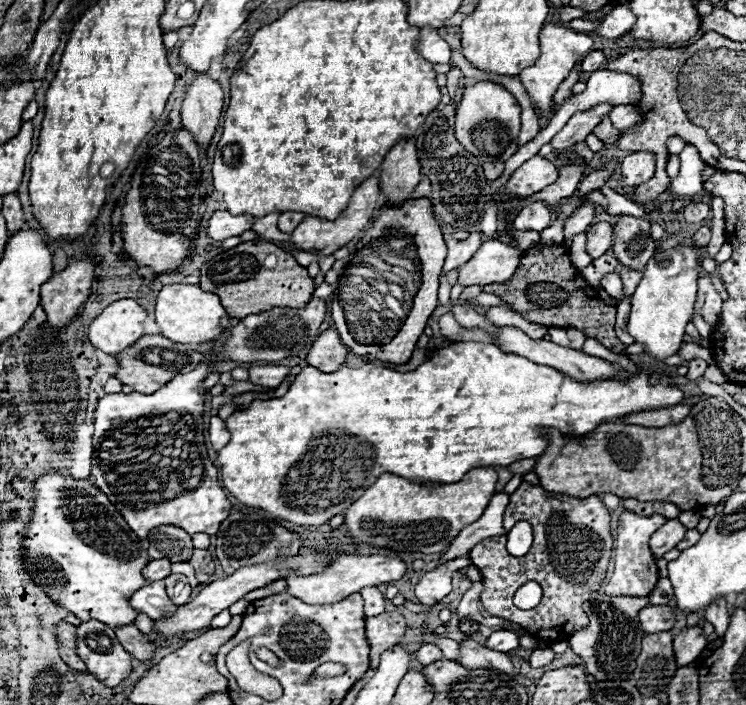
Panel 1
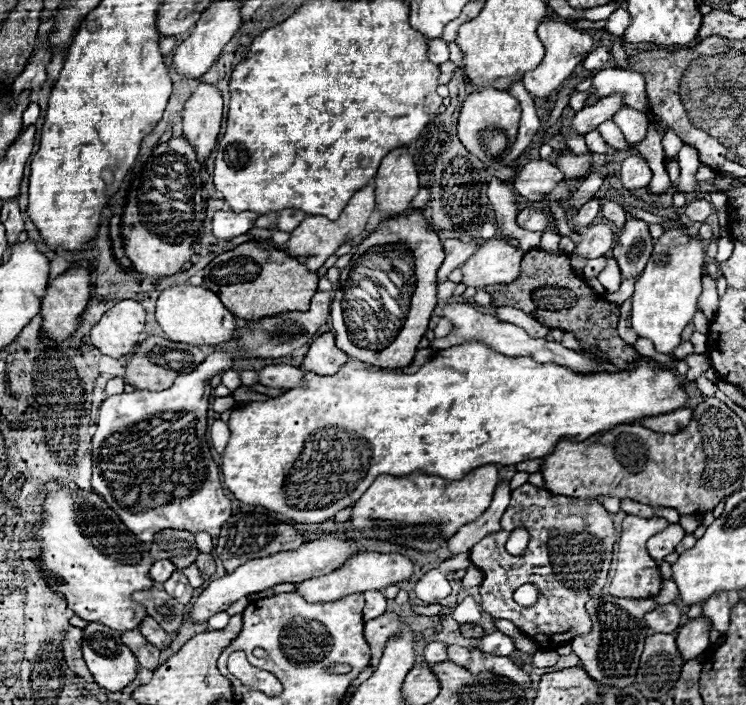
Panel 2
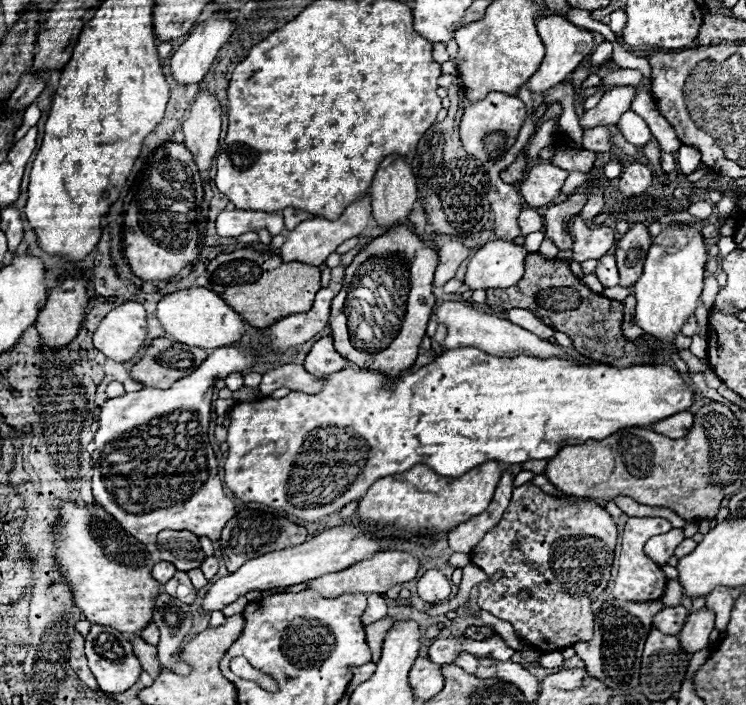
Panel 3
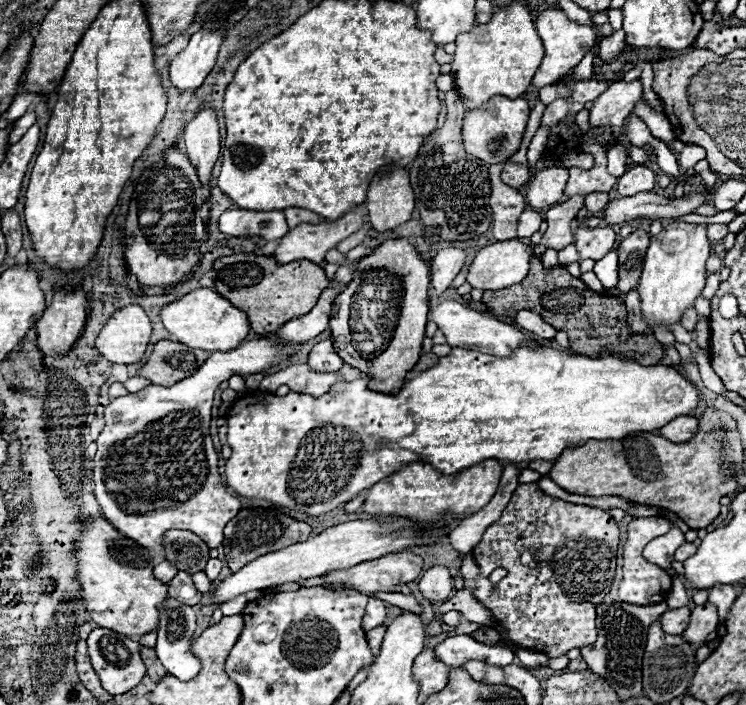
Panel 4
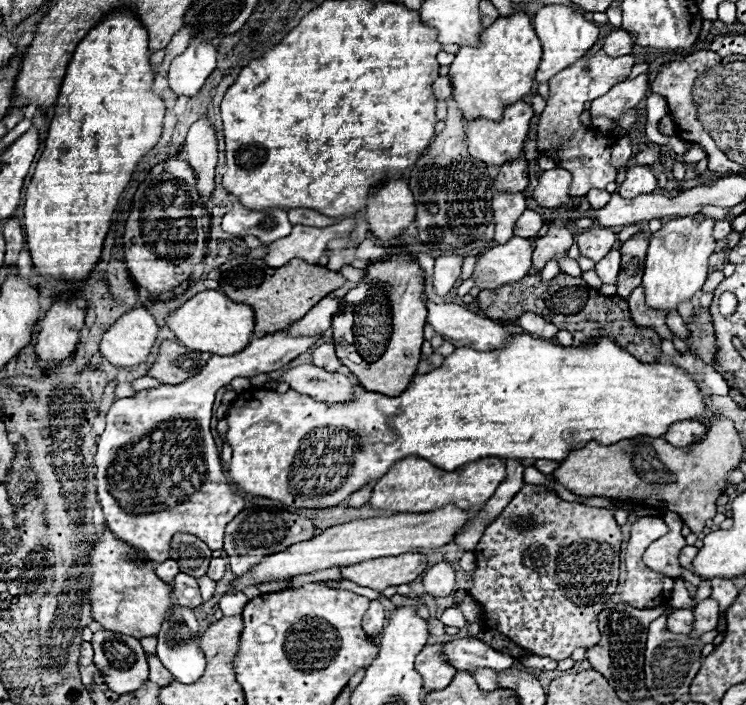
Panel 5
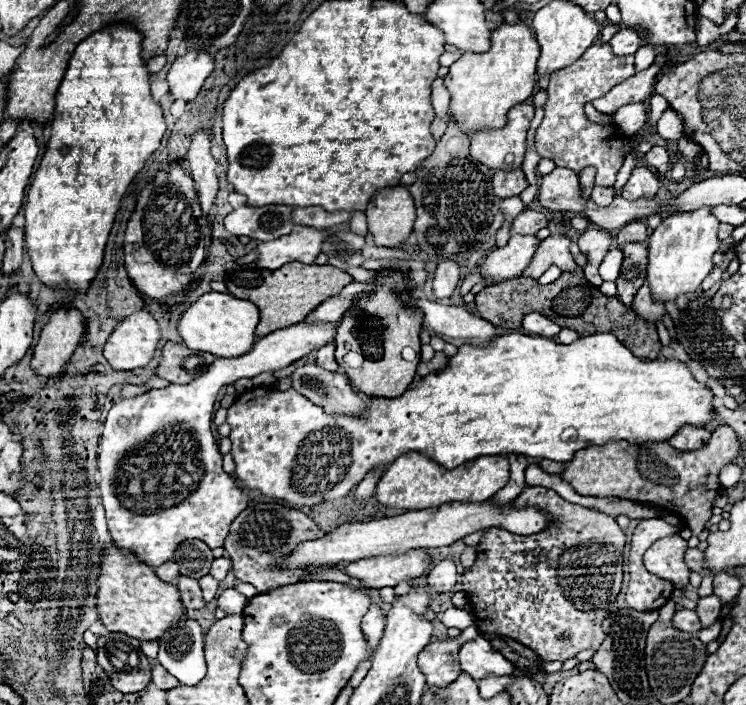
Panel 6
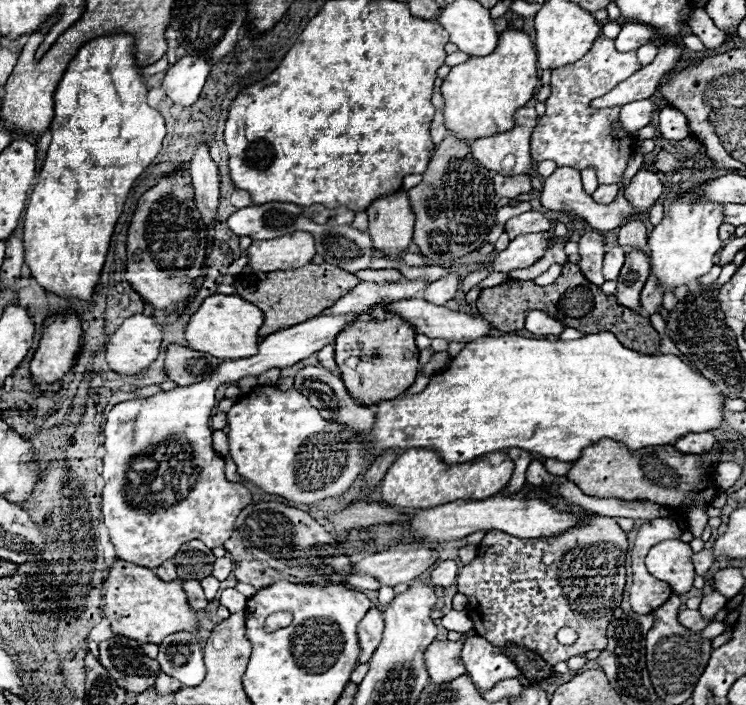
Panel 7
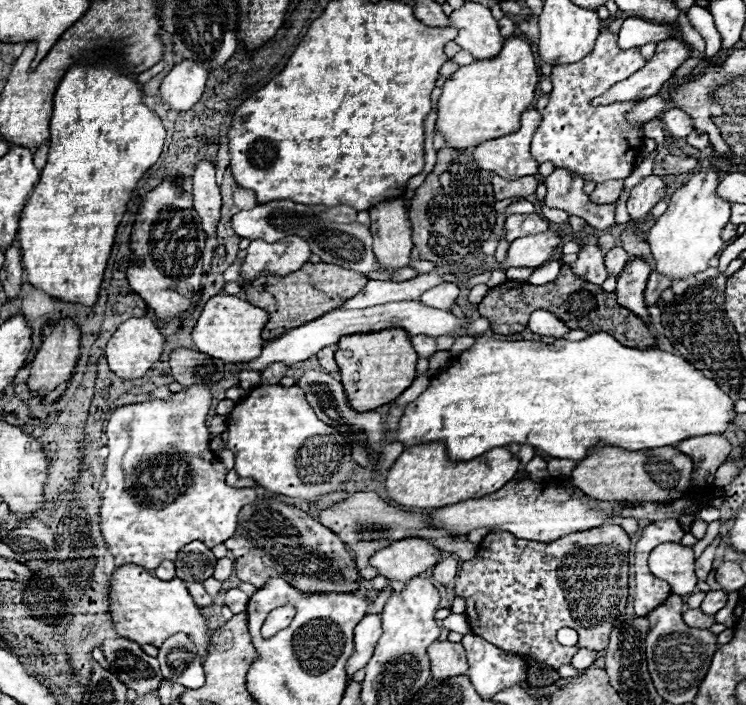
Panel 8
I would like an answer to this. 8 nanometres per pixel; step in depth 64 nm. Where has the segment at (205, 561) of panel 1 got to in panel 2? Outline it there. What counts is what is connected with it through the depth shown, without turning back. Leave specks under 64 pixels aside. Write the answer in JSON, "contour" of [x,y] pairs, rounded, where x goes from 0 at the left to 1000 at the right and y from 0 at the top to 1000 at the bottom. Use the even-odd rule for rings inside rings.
{"contour":[[[268,786],[263,794],[263,803],[268,806],[268,814],[273,823],[279,823],[290,811],[290,797],[287,797],[284,786]]]}

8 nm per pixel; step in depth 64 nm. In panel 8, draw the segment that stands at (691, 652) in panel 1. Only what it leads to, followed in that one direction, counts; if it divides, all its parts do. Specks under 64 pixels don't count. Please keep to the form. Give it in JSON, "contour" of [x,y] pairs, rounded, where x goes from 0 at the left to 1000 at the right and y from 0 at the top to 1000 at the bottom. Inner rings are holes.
{"contour":[[[957,837],[957,840],[946,840],[946,848],[938,860],[938,865],[944,865],[946,871],[960,871],[965,862],[971,862],[976,854],[976,843],[971,837]]]}

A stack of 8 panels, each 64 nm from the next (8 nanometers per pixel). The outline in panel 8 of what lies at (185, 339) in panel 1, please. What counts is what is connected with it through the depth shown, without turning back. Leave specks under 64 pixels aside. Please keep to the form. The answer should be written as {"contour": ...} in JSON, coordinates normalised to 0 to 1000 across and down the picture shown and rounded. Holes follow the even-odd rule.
{"contour":[[[292,417],[276,428],[276,434],[263,457],[263,465],[257,471],[257,482],[268,499],[273,499],[284,508],[295,508],[303,516],[332,513],[332,511],[346,508],[346,502],[354,491],[354,482],[349,474],[351,474],[351,465],[359,460],[359,454],[362,454],[362,448],[351,437],[338,434],[335,428],[322,426],[316,420]]]}

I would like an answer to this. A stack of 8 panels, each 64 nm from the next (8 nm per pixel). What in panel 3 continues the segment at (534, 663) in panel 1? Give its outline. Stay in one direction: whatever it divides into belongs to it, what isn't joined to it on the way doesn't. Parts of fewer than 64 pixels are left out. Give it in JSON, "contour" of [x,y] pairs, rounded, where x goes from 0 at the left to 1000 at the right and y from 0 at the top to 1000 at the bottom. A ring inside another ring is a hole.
{"contour":[[[737,925],[737,928],[727,928],[721,936],[724,945],[729,948],[751,948],[756,942],[756,930],[751,925]]]}

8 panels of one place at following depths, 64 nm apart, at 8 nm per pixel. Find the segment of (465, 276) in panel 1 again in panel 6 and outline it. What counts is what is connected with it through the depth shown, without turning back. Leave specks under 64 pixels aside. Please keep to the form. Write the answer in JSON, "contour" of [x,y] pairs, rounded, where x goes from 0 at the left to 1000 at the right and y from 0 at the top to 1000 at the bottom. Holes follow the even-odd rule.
{"contour":[[[716,332],[710,335],[686,335],[676,352],[662,352],[649,374],[643,377],[643,389],[649,397],[668,400],[668,397],[686,397],[702,386],[702,380],[713,372],[718,355],[724,349],[724,338]]]}

